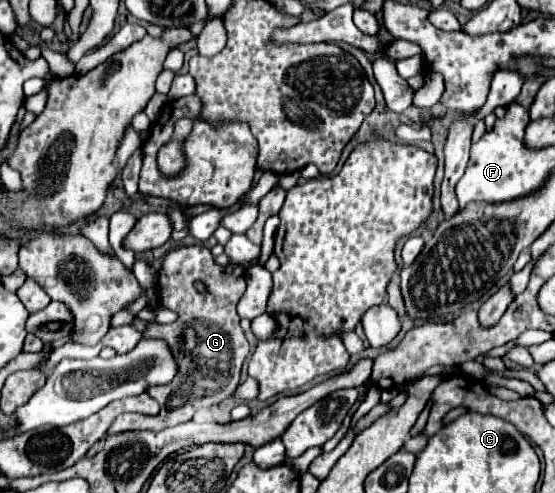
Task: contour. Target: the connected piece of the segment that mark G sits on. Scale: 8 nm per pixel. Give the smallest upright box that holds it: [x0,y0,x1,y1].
[108,243,248,433]

